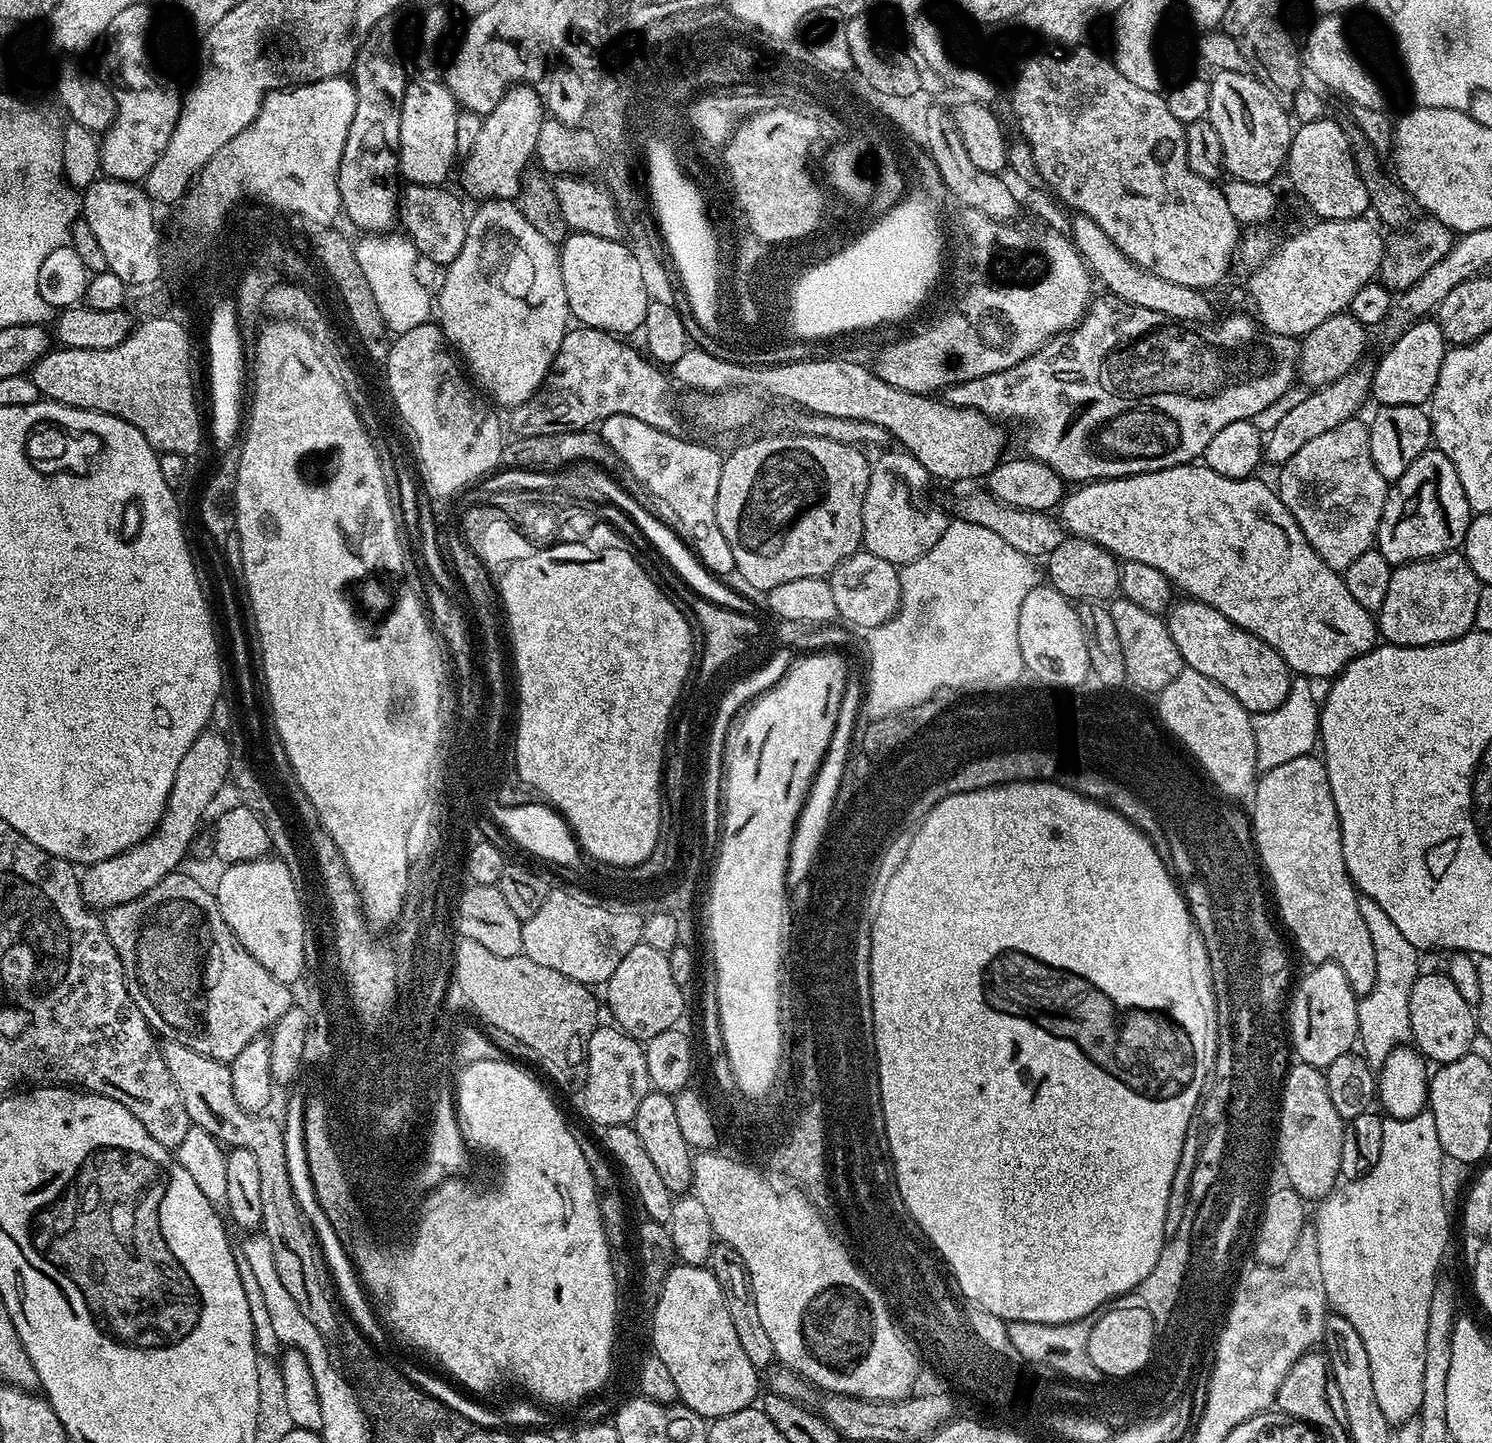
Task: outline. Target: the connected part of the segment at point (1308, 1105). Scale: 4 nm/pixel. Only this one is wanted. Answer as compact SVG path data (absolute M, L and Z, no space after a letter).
M1308 1065L1296 1068L1288 1080L1287 1096L1284 1097L1284 1122L1281 1148L1283 1162L1287 1164L1289 1186L1306 1202L1319 1202L1337 1187L1341 1179L1340 1163L1342 1162L1342 1138L1346 1121L1334 1110L1334 1101L1330 1098L1330 1090L1326 1090L1326 1078L1321 1069Z

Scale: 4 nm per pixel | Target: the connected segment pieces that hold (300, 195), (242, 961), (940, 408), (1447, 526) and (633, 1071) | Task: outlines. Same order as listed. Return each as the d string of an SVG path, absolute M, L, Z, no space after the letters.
M347 75L335 76L329 80L319 80L313 84L302 84L299 86L289 87L287 90L281 90L279 92L269 92L264 97L262 106L260 107L260 113L254 118L254 122L250 122L250 126L246 126L246 130L242 130L242 134L238 134L231 141L231 147L224 148L224 151L220 153L219 159L216 159L209 164L208 171L204 172L204 177L200 180L200 184L197 184L197 191L191 196L188 201L188 213L196 220L201 220L203 223L221 223L224 220L222 213L225 208L228 208L228 204L232 203L232 200L236 200L237 196L241 196L241 193L251 193L263 197L264 200L275 202L277 205L283 205L283 208L289 209L303 209L312 211L317 217L317 220L324 224L335 225L337 223L337 216L341 213L340 207L340 191L336 185L336 179L338 178L338 170L340 169L340 163L342 162L342 150L346 146L346 134L350 134L350 122L354 122L354 102L356 101L356 86L352 83L351 79Z
M177 870L166 878L162 878L162 882L158 882L158 886L154 886L154 890L146 890L146 894L142 894L142 898L134 898L134 902L126 902L107 909L103 913L102 919L106 934L116 951L116 956L122 962L124 981L128 987L130 998L134 998L138 1010L142 1010L152 1031L165 1041L178 1042L198 1054L206 1054L206 1058L231 1062L238 1054L242 1054L242 1050L246 1050L250 1041L267 1033L293 1004L291 987L278 982L278 978L274 978L274 974L270 974L270 970L266 970L266 966L262 966L262 962L258 962L258 958L254 958L242 946L242 942L238 942L238 938L230 930L230 926L226 926L226 918L222 918L222 910L218 906L213 889L211 887L203 888L194 877L187 876L184 870Z
M689 347L687 352L670 365L670 376L677 385L685 384L685 389L698 392L714 393L729 390L751 390L753 393L765 392L776 400L785 400L797 409L811 412L813 416L829 416L843 420L861 420L874 422L888 431L893 441L897 440L903 451L909 452L928 471L929 477L940 480L976 480L986 478L1000 463L1004 452L1003 427L998 426L992 417L982 414L973 408L961 408L955 402L943 404L928 394L907 392L898 386L890 386L883 378L877 376L871 367L859 364L856 360L818 360L809 358L790 361L786 364L769 364L767 366L749 366L735 364L725 358L715 356L704 348Z
M1432 446L1406 466L1402 478L1391 481L1386 506L1378 522L1375 547L1393 566L1454 552L1463 545L1473 515L1454 462Z
M597 1026L588 1043L588 1073L582 1089L584 1112L601 1129L615 1124L631 1124L642 1098L650 1091L644 1044L615 1026Z

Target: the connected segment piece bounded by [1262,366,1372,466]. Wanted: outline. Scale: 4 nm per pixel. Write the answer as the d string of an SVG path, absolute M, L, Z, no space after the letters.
M1357 366L1351 372L1347 372L1342 378L1334 382L1325 384L1324 387L1309 391L1309 396L1304 396L1293 408L1288 408L1276 420L1276 429L1272 433L1267 433L1262 444L1262 456L1275 466L1282 466L1306 442L1319 438L1321 434L1326 434L1326 430L1334 430L1334 426L1342 426L1342 422L1353 419L1356 412L1364 404L1364 399L1369 399L1372 390L1372 372L1364 369L1364 366Z

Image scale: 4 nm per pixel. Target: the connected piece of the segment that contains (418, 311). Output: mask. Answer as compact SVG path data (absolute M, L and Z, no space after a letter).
M395 232L369 233L360 241L355 241L355 261L361 267L362 276L370 285L378 310L382 313L389 333L400 335L415 326L427 323L432 316L432 294L430 294L416 274L416 247L407 236Z

